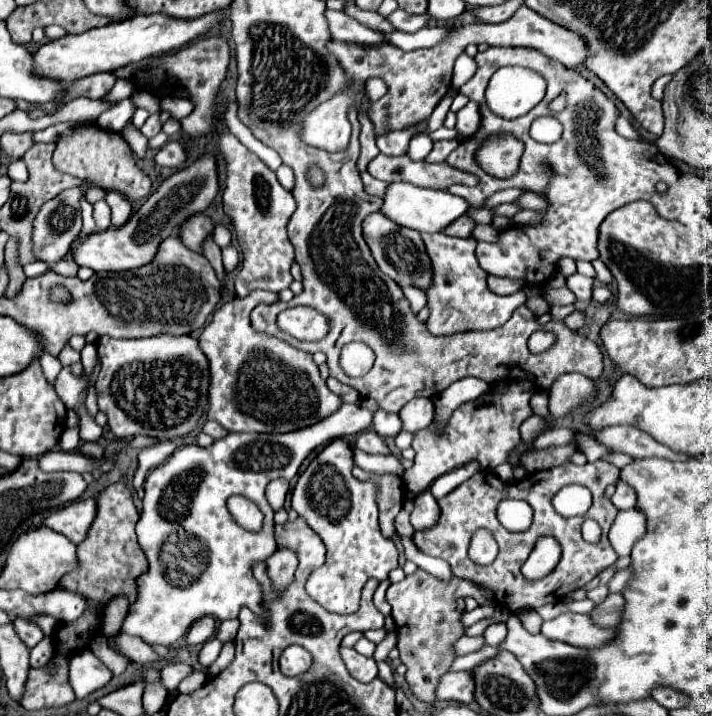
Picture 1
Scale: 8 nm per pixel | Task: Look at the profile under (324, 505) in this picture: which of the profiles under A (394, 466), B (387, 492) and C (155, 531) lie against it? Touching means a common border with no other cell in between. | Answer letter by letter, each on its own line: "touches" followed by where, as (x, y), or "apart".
A: touches (352, 456)
B: touches (376, 501)
C: touches (335, 439)

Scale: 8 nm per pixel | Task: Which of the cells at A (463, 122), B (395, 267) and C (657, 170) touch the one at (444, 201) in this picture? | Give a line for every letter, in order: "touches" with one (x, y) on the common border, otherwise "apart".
A: apart
B: touches (399, 223)
C: touches (460, 197)

